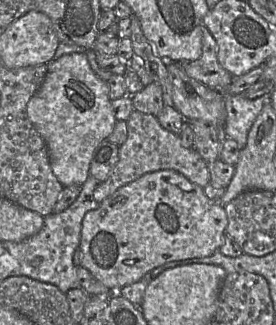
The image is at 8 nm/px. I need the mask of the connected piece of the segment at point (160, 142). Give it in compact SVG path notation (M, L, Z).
M134 109L126 123L127 139L119 146L119 160L109 177L94 190L93 195L98 203L142 175L160 170L174 170L202 188L210 183L208 163L194 148L184 147L180 135L164 129L157 117Z

